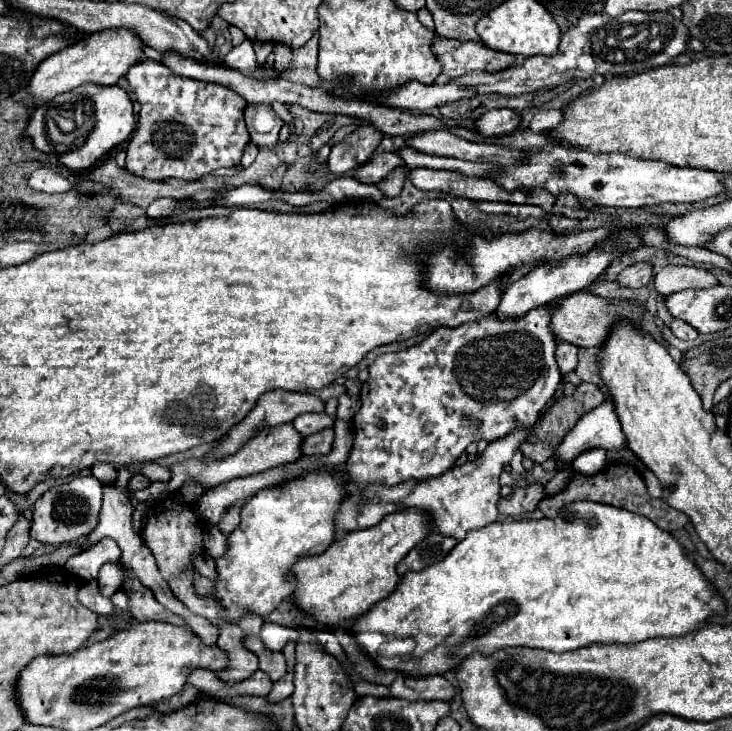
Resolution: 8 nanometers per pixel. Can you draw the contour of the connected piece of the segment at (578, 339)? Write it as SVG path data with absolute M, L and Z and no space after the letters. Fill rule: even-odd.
M586 290L576 292L572 296L566 296L562 300L558 300L558 306L550 318L550 330L558 340L570 342L578 348L592 348L592 346L600 346L608 332L612 330L616 320L632 320L634 324L642 322L642 306L632 304L632 302L622 302L622 304L612 304L606 298L600 298L596 294L590 294Z

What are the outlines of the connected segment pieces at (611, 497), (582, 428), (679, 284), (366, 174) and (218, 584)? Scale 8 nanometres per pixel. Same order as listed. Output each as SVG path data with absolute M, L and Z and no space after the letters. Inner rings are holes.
M608 464L602 472L598 472L594 476L580 476L580 474L576 474L570 480L570 484L566 486L566 490L558 492L552 498L540 500L538 508L544 512L546 518L554 518L560 508L564 508L566 504L576 502L576 500L592 500L592 502L602 502L602 504L610 504L610 506L616 506L616 508L624 508L628 512L634 512L634 514L650 518L656 526L660 526L666 532L682 528L682 526L688 524L688 516L686 514L682 514L680 510L674 510L664 500L650 498L648 492L646 492L642 476L632 466L628 466L628 464Z
M606 400L592 412L584 414L576 422L576 426L562 438L562 442L554 450L554 460L556 464L572 464L572 460L582 452L594 448L614 450L624 446L624 432L620 430L620 422L614 414L612 402Z
M668 265L654 278L654 288L662 296L670 296L674 292L686 288L710 288L716 284L712 272L695 266Z
M382 152L382 154L374 154L364 166L356 168L354 178L358 182L364 184L378 184L384 176L388 176L388 172L392 172L396 166L404 166L404 162L400 160L398 154L394 152Z
M310 472L302 478L298 478L296 482L288 482L286 488L264 488L260 492L256 492L244 506L242 506L242 514L240 514L240 524L238 528L228 536L228 550L224 556L216 558L216 572L218 578L214 580L214 590L210 596L200 596L194 588L194 572L188 568L184 570L184 574L168 580L170 592L184 602L192 614L198 614L206 620L210 620L216 628L222 626L222 622L240 622L240 618L248 612L258 614L262 618L266 618L282 600L286 600L296 582L294 580L286 580L286 574L290 570L290 566L304 558L304 556L314 556L314 554L322 554L334 540L334 514L338 512L342 500L344 500L346 492L344 486L338 482L336 476L328 474L328 472ZM220 608L226 610L226 614L218 614Z

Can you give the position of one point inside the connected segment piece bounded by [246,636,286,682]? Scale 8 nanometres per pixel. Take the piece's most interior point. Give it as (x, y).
(272, 663)

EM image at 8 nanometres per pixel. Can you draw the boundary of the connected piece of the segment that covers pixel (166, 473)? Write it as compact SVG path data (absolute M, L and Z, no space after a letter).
M144 464L142 472L146 474L146 478L150 482L168 482L170 480L170 470L162 468L162 466L156 466L156 464Z

